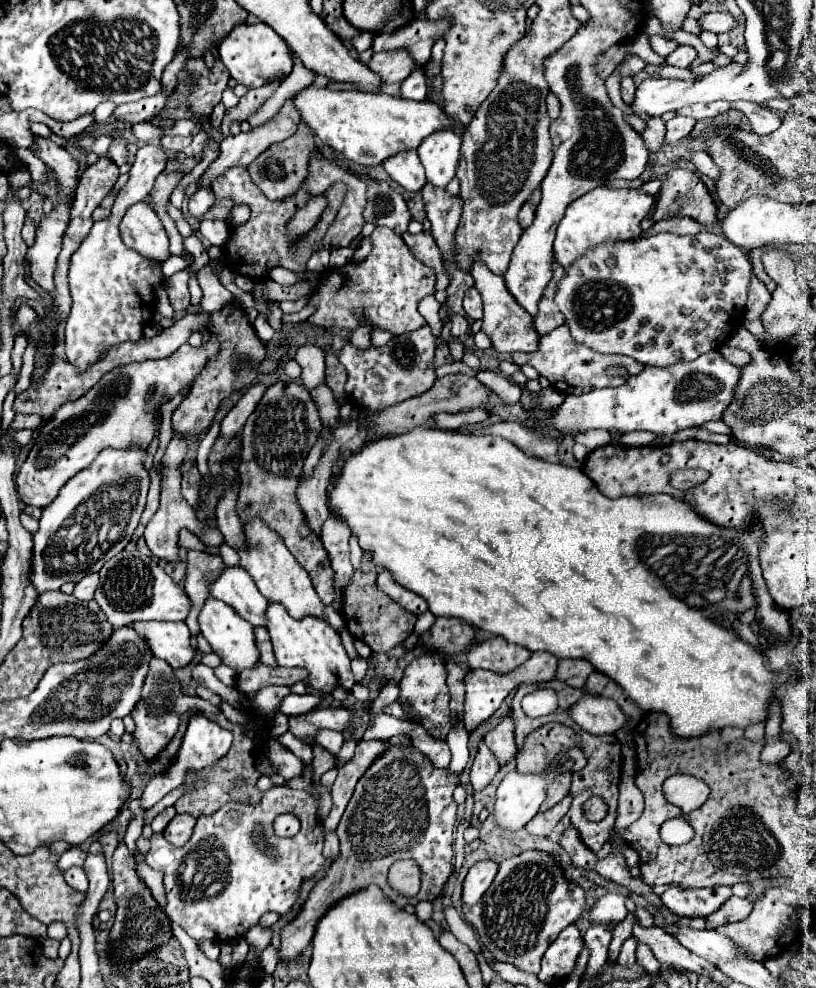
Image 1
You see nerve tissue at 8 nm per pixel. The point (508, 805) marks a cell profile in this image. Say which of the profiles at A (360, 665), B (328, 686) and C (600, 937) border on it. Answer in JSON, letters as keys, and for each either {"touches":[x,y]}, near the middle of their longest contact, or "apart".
{"A":"apart","B":"apart","C":"apart"}

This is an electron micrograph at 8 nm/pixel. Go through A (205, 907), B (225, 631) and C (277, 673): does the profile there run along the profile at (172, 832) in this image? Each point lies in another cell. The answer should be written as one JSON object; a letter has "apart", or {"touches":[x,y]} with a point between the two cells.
{"A":{"touches":[186,842]},"B":"apart","C":"apart"}

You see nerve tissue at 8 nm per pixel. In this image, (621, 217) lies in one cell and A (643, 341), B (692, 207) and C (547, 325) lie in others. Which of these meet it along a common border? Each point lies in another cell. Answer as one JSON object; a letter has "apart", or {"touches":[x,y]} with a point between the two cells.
{"A":{"touches":[600,244]},"B":{"touches":[654,205]},"C":{"touches":[558,263]}}

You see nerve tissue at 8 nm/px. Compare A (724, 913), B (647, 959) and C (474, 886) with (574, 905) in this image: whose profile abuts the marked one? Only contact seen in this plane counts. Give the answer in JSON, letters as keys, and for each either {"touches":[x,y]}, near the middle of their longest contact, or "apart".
{"A":"apart","B":"apart","C":{"touches":[487,889]}}

